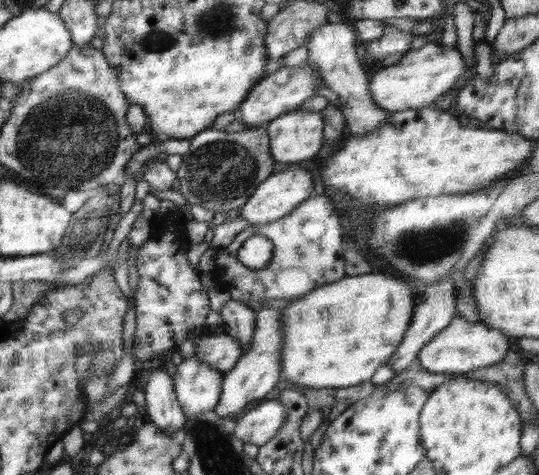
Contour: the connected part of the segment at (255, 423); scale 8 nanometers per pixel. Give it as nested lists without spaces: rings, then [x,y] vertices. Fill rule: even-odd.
[[[278,399],[266,400],[246,412],[234,423],[233,436],[246,444],[261,447],[276,435],[286,419],[284,406]]]

